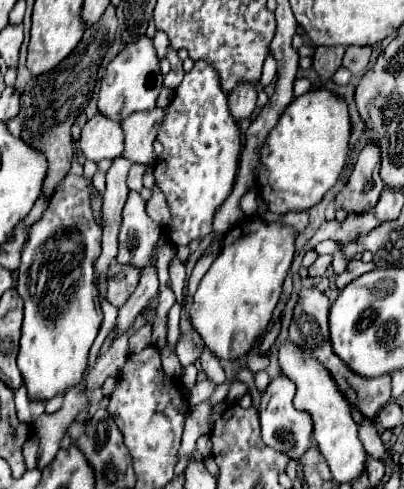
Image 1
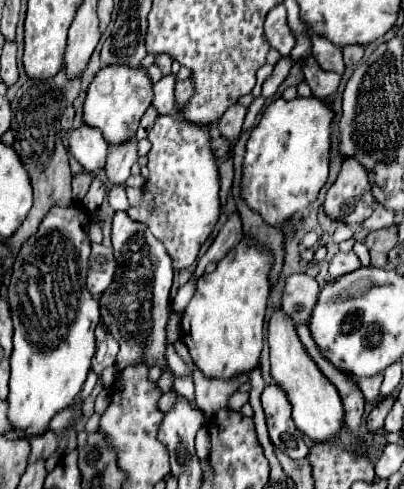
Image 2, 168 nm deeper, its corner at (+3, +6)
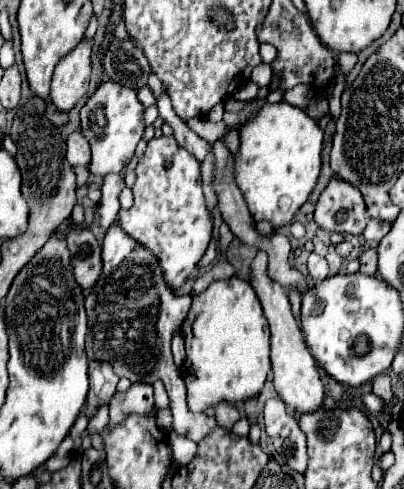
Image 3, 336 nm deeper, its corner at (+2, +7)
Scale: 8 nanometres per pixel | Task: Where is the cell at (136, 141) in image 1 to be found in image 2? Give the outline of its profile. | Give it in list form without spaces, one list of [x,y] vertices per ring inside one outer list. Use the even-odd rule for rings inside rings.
[[[129,138],[127,142],[121,142],[113,148],[109,148],[107,154],[107,176],[113,184],[123,184],[131,176],[131,166],[137,164],[139,158],[137,138]]]

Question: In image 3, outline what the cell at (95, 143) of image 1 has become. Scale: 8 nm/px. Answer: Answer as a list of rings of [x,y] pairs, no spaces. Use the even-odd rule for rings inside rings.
[[[76,131],[76,133],[72,133],[68,137],[66,147],[68,147],[66,149],[66,159],[68,159],[68,163],[72,167],[76,167],[76,165],[84,165],[86,167],[90,163],[90,145],[88,145],[86,137],[80,131]]]

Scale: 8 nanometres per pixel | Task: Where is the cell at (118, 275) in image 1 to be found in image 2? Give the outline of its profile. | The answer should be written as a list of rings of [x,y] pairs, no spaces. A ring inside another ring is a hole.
[[[91,244],[91,248],[93,248],[93,252],[89,256],[91,270],[87,276],[87,286],[89,286],[91,294],[103,294],[115,282],[117,260],[115,260],[113,252],[103,244]]]

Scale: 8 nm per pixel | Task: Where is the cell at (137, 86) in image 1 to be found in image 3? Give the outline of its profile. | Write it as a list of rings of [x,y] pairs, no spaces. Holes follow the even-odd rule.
[[[112,81],[102,83],[96,93],[88,99],[88,103],[80,111],[82,135],[88,139],[92,147],[92,159],[88,171],[98,177],[106,177],[108,173],[122,171],[122,159],[132,159],[134,149],[144,135],[144,105],[138,101],[134,89],[126,89],[122,85],[112,85]]]

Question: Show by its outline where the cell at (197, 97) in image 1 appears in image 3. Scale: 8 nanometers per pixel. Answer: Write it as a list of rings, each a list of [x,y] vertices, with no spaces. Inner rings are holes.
[[[162,135],[158,139],[150,139],[142,155],[142,161],[136,167],[136,173],[138,173],[138,179],[132,187],[134,205],[118,213],[118,227],[158,259],[162,273],[164,273],[164,281],[168,283],[172,291],[178,291],[186,283],[186,279],[192,275],[192,271],[196,269],[198,261],[202,259],[210,243],[210,235],[212,235],[212,215],[206,209],[206,201],[202,193],[200,163],[186,149],[180,149],[174,137]]]

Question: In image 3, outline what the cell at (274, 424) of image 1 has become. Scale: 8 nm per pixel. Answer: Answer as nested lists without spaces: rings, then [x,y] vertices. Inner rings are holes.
[[[270,399],[264,407],[264,425],[266,433],[272,439],[274,449],[288,463],[290,469],[304,473],[308,463],[306,453],[306,435],[298,427],[294,413],[286,407],[282,399]]]

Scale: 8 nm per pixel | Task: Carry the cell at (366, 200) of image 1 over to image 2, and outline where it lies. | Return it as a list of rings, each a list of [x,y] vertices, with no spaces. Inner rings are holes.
[[[345,158],[335,184],[327,190],[327,198],[323,204],[325,212],[333,220],[343,220],[345,224],[361,224],[365,218],[369,218],[373,204],[375,204],[375,198],[371,192],[369,172],[361,166],[361,162],[357,162],[357,158]]]

